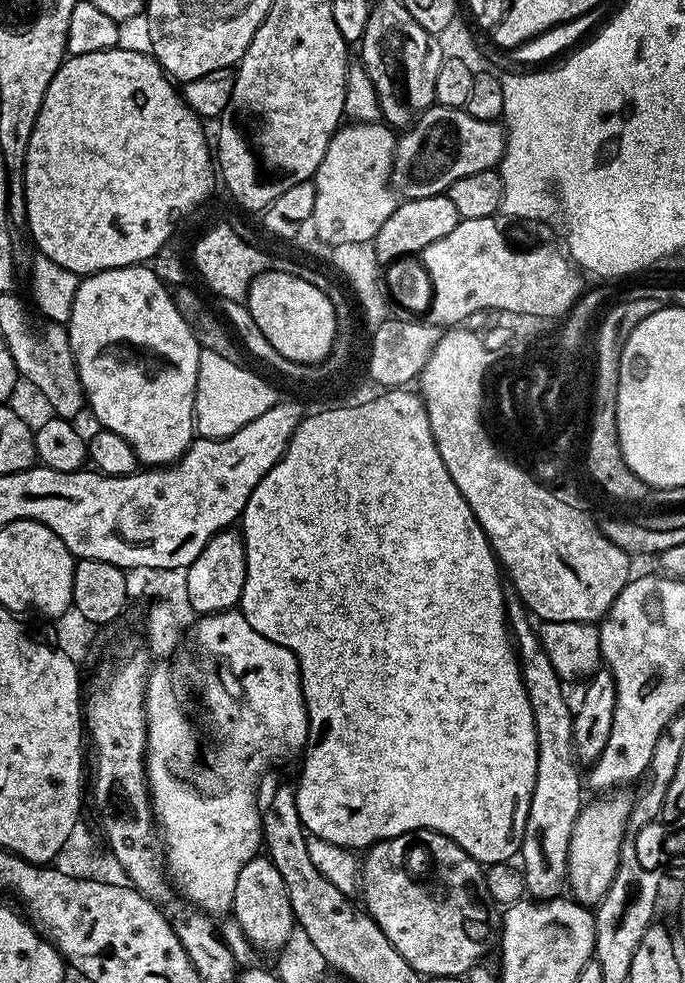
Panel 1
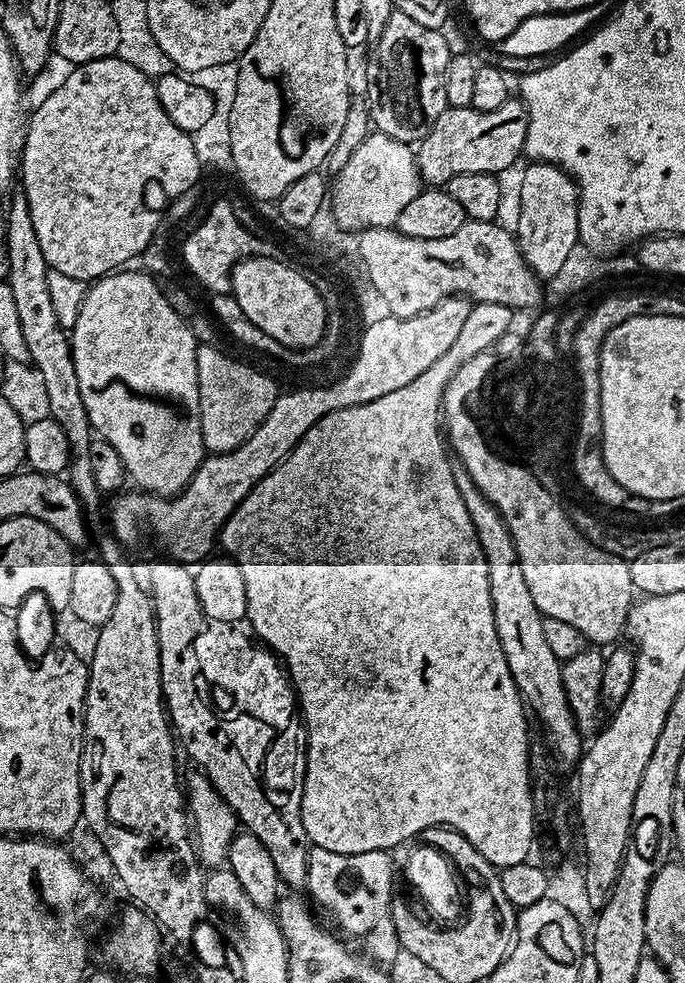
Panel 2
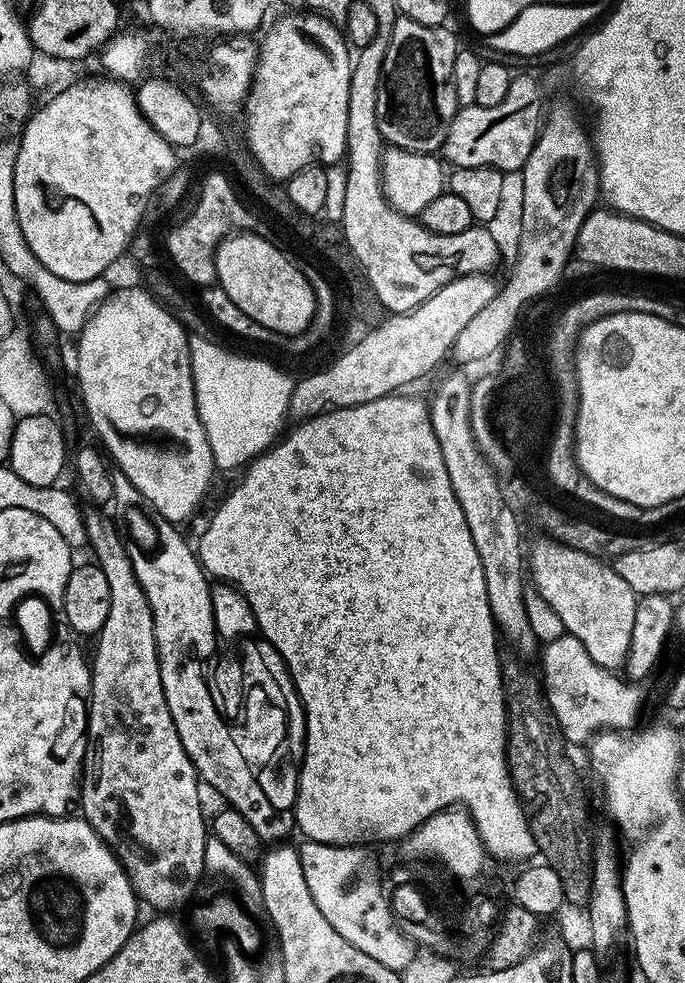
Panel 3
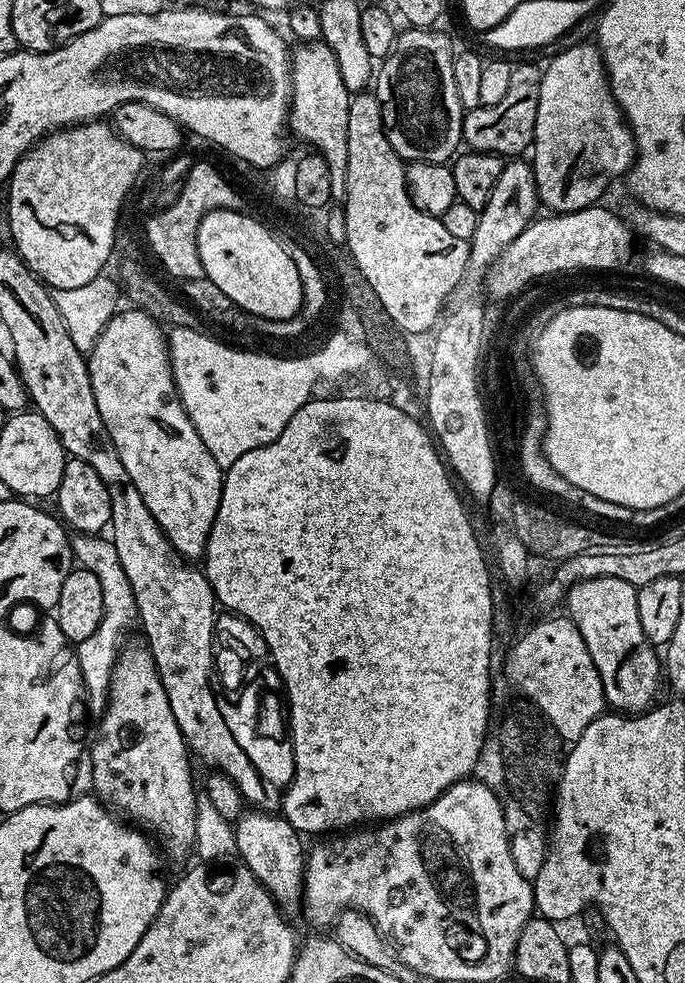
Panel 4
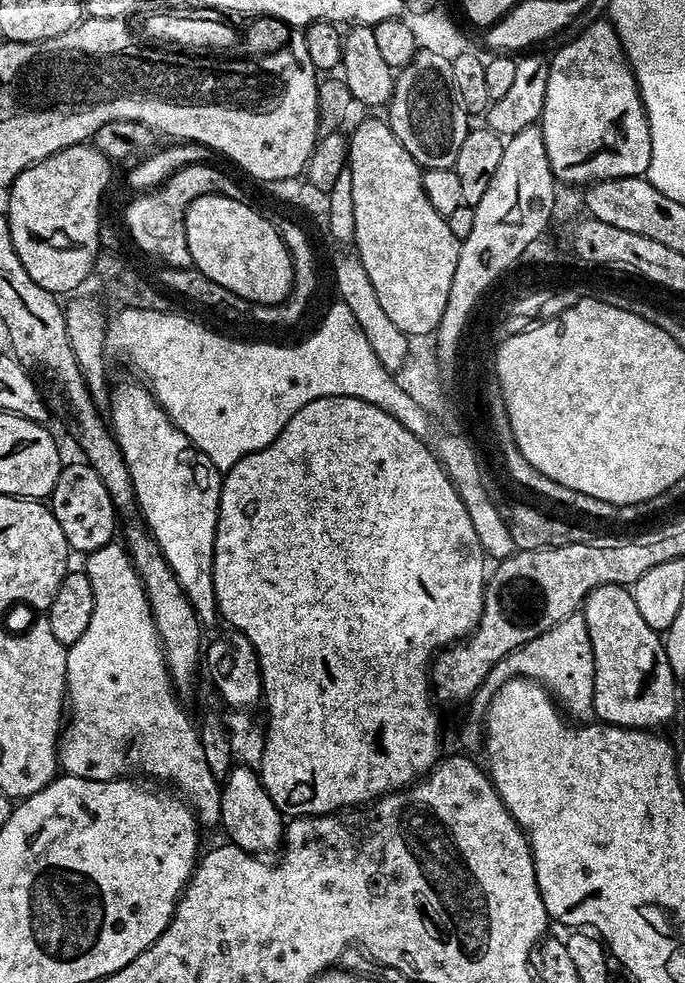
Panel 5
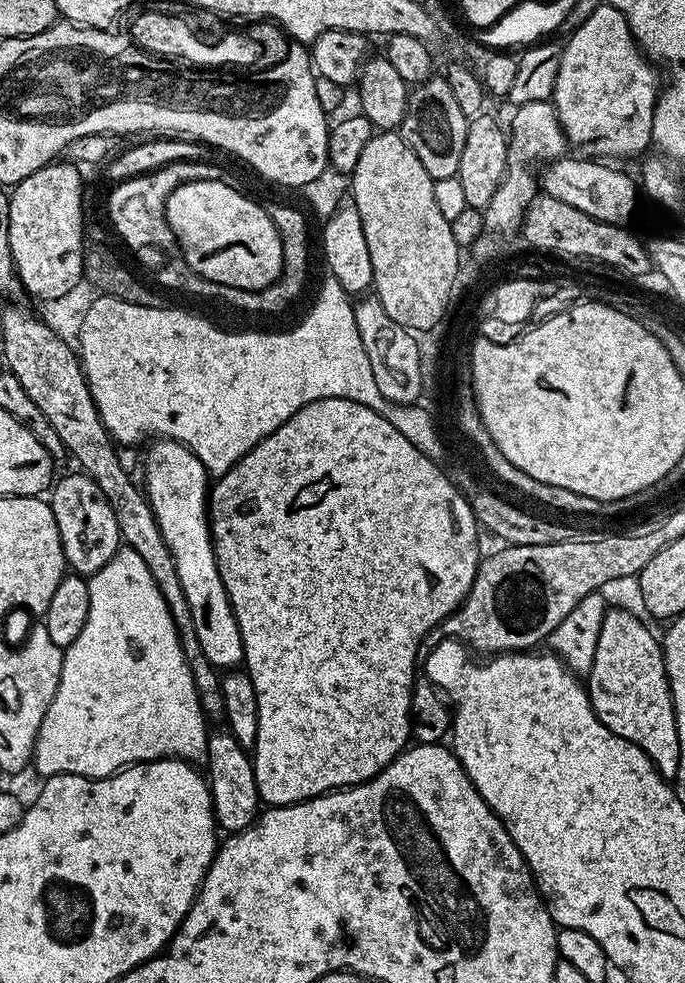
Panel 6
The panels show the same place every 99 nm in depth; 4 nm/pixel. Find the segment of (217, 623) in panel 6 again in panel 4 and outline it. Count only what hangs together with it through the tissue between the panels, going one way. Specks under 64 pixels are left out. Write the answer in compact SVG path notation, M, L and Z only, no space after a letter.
M129 307L128 312L124 311L117 311L86 356L90 382L94 386L94 402L98 402L98 414L102 414L102 422L106 422L106 430L110 430L110 438L114 438L118 458L126 465L130 482L138 486L142 502L150 506L150 514L154 514L176 553L189 562L196 562L203 557L212 523L218 514L224 485L222 469L214 462L210 450L206 450L206 442L198 438L198 430L194 430L194 422L190 422L176 392L165 329L159 320L141 308Z

